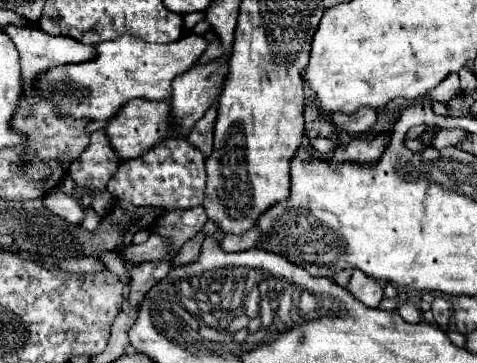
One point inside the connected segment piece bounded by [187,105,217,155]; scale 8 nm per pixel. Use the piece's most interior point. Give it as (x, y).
(201, 136)

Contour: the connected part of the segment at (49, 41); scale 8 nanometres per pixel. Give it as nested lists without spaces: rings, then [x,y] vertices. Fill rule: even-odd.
[[[9,25],[9,27],[5,27],[5,33],[7,33],[9,39],[15,43],[17,51],[19,51],[19,55],[21,55],[23,83],[33,83],[33,79],[35,79],[37,75],[41,75],[43,71],[47,71],[49,67],[83,63],[83,61],[91,61],[91,57],[95,57],[95,49],[93,49],[93,47],[87,47],[87,45],[83,45],[83,43],[75,43],[75,39],[47,35],[43,29],[39,29],[39,27],[35,27],[35,25],[29,25],[29,27]]]

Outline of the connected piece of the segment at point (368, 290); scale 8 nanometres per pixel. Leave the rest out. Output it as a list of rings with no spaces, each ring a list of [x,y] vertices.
[[[359,269],[353,271],[353,277],[351,277],[347,289],[351,291],[351,295],[355,295],[355,299],[365,303],[367,307],[379,307],[379,303],[383,299],[381,283],[371,279],[369,275],[363,275],[363,271],[359,271]]]

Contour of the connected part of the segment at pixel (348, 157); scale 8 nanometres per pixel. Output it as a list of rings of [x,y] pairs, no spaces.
[[[381,133],[371,141],[351,139],[347,145],[339,145],[333,151],[331,163],[343,163],[343,161],[349,161],[349,163],[375,163],[381,157],[381,153],[385,151],[387,141],[389,141],[387,133]]]

